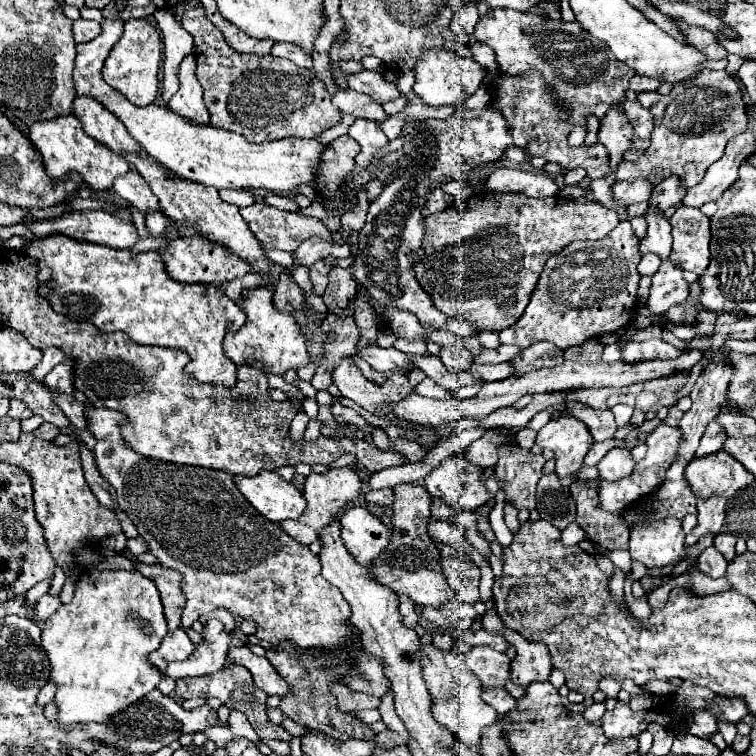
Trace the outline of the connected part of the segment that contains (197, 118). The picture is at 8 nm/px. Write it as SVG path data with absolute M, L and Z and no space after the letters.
M193 54L183 58L177 78L179 78L179 90L169 100L169 108L175 114L187 118L189 122L207 124L209 112L203 102L203 88L195 78L195 56Z

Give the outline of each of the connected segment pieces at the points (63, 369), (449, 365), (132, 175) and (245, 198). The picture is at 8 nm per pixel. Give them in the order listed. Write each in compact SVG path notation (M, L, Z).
M65 358L63 362L59 362L51 370L51 374L47 374L45 386L55 388L55 390L65 392L65 394L73 394L73 390L75 390L75 386L73 386L73 370L75 370L75 360Z
M453 346L453 348L441 348L439 358L441 358L441 362L445 364L447 370L461 372L461 370L469 370L471 368L473 354L463 346Z
M133 168L125 176L121 176L113 182L113 190L121 198L131 202L143 214L147 214L151 210L159 210L155 196L151 196L151 188L147 188L147 182L143 180L143 176L139 176L139 172L135 172Z
M219 190L219 194L227 204L235 204L237 208L251 206L255 202L255 194L251 190Z

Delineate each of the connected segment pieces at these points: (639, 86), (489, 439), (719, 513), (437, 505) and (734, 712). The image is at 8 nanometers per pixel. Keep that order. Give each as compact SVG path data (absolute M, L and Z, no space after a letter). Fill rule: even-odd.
M635 74L635 76L631 78L629 88L635 90L635 92L643 92L643 90L657 90L659 84L661 84L659 80L649 80L647 76L639 76L639 74Z
M489 430L483 438L475 440L467 450L467 460L473 464L479 464L483 468L493 468L497 464L497 448L503 442L515 442L513 436L499 436L493 430Z
M711 496L711 498L699 498L697 502L697 526L693 528L691 534L685 536L685 546L693 546L699 542L699 538L707 532L719 532L725 520L725 506L727 506L727 498L719 498L719 496Z
M433 496L433 500L431 500L431 514L437 516L437 518L449 518L449 516L455 514L455 510L451 506L447 506L441 498Z
M731 698L731 700L727 700L727 706L719 700L717 706L723 710L723 716L725 716L723 720L731 722L731 724L737 724L743 716L749 714L749 708L747 708L747 704L745 704L743 698Z

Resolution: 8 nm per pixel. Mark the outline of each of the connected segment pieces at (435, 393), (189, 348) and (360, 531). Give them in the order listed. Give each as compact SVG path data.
M425 378L421 384L417 384L415 392L425 398L447 398L447 390L441 388L439 384L435 384L431 378Z
M49 234L35 240L25 240L23 254L37 260L37 280L39 294L49 300L51 308L73 322L91 322L101 332L123 330L137 344L157 344L167 348L181 348L191 356L191 362L185 366L185 372L207 384L235 384L235 362L231 362L223 352L223 336L227 334L227 326L239 328L245 320L241 308L227 298L219 286L213 284L179 284L175 282L163 264L161 252L139 252L133 254L129 250L115 250L101 244L87 244L85 240L67 238L65 234Z
M351 506L341 516L341 536L349 554L361 566L369 568L373 560L387 548L391 532L363 506Z

